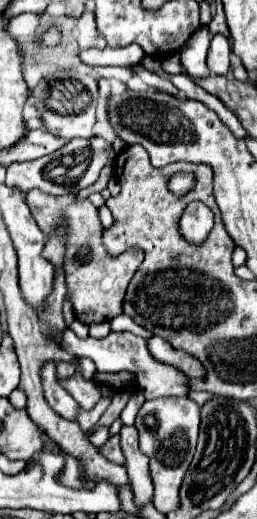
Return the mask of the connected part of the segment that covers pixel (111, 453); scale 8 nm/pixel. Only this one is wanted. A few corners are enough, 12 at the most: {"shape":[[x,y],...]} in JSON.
{"shape":[[111,435],[103,447],[99,447],[107,461],[125,463],[119,435]]}

